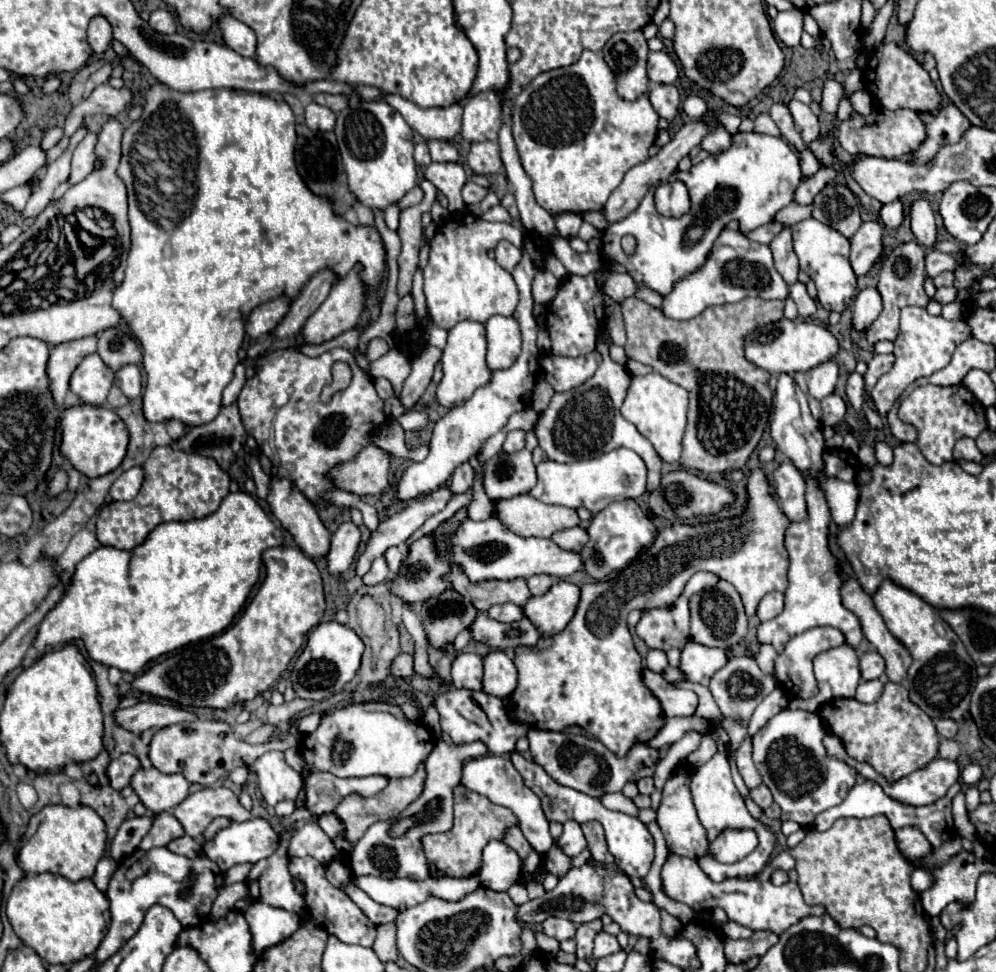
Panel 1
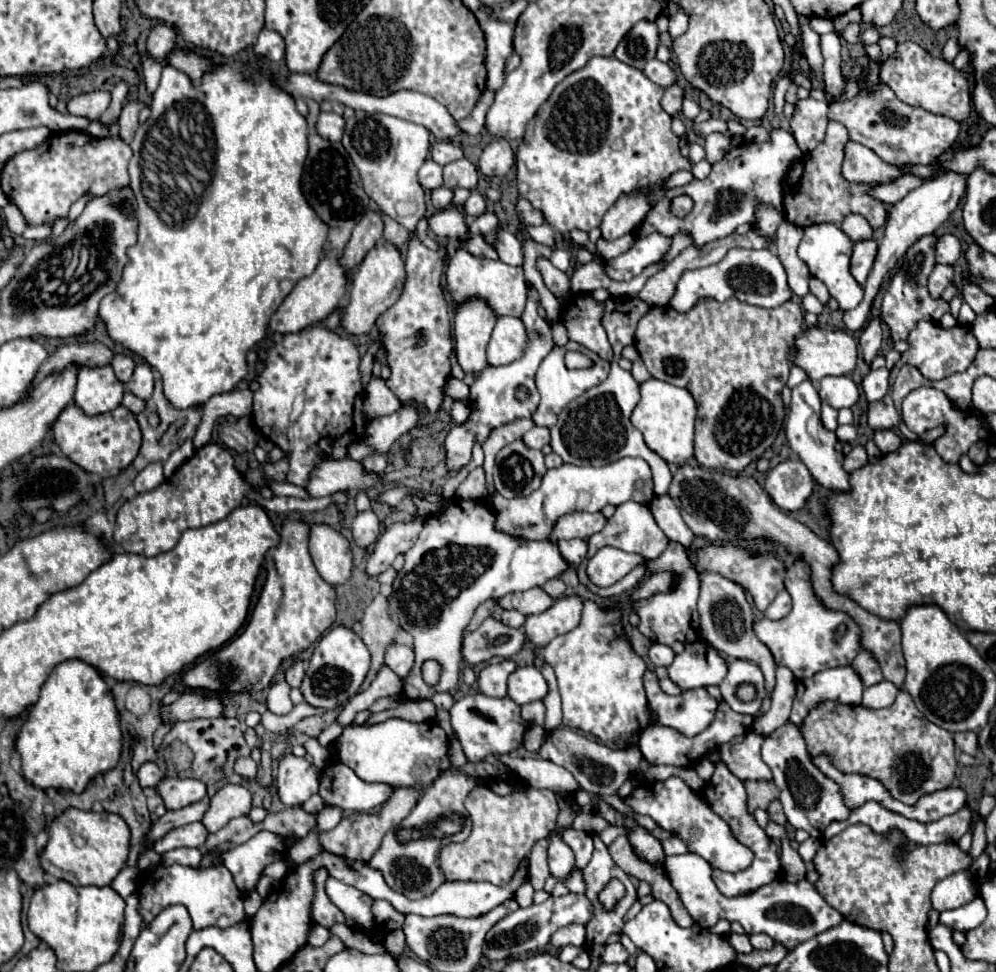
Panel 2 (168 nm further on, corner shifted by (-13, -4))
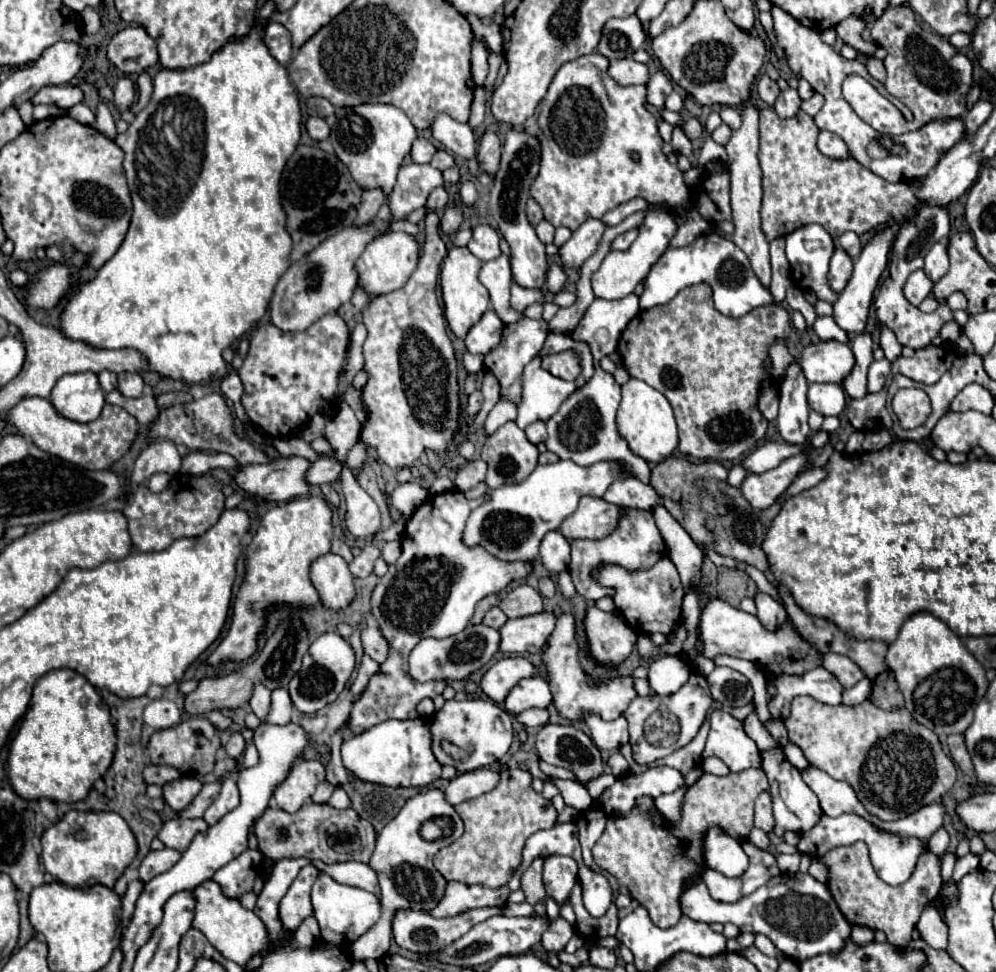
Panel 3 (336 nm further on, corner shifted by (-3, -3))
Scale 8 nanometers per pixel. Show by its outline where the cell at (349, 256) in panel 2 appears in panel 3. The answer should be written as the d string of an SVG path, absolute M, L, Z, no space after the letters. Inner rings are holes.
M365 189L363 191L363 199L361 199L361 207L359 207L359 213L357 213L357 219L355 219L355 225L369 225L377 213L379 213L379 207L383 205L383 193L379 189Z

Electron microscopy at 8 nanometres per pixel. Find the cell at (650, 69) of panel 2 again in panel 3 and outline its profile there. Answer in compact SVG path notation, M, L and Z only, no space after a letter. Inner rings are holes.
M621 59L609 65L609 75L621 85L645 85L649 81L649 67L635 59Z

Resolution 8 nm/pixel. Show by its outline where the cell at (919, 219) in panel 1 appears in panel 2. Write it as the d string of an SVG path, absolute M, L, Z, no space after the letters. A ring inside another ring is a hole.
M941 236L939 242L937 242L937 264L949 264L953 266L957 262L961 254L961 244L955 236Z

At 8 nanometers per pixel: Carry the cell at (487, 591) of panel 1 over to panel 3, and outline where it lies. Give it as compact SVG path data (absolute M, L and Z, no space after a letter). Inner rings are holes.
M521 583L501 599L499 607L503 609L503 613L509 619L515 619L515 617L541 613L543 611L543 599L533 587L529 587L527 583Z

